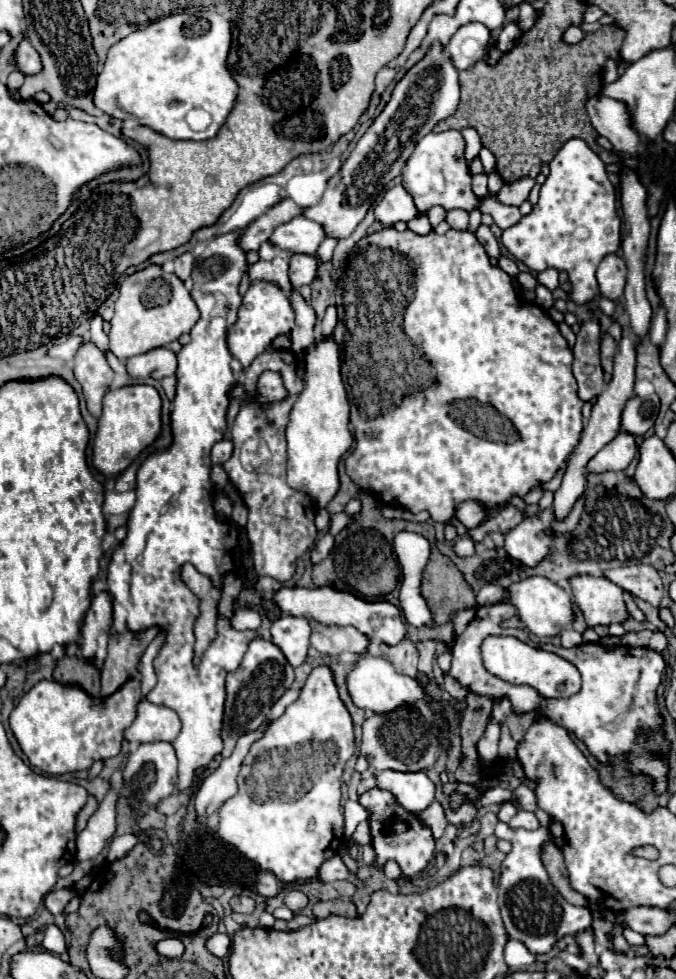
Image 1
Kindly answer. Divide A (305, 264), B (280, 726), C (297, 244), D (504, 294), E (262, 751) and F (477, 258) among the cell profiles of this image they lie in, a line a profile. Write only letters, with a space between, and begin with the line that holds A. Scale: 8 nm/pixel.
A
B E
C
D F

